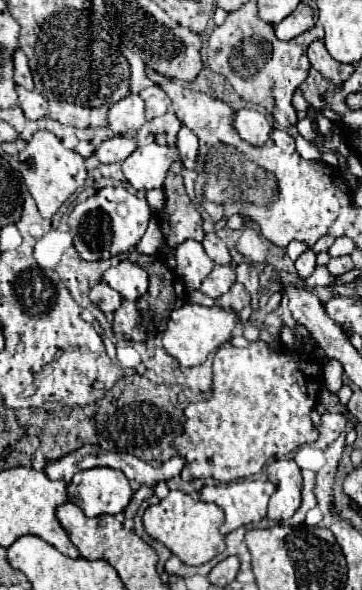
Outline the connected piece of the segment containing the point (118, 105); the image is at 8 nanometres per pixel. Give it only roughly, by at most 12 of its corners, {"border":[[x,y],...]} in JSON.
{"border":[[127,94],[107,114],[115,134],[133,134],[145,120],[143,98]]}

